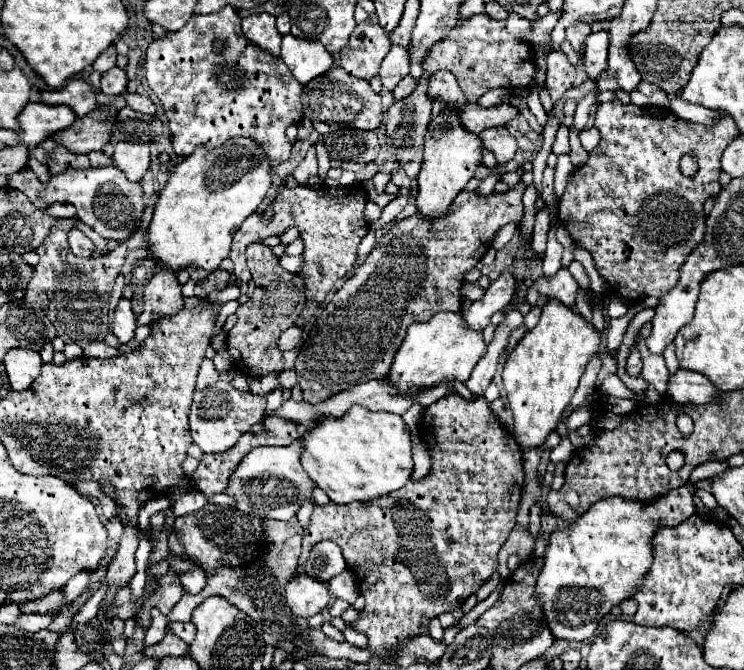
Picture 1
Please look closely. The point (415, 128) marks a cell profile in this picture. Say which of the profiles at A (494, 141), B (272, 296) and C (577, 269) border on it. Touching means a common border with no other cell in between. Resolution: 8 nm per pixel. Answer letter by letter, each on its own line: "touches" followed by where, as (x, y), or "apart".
A: apart
B: apart
C: apart

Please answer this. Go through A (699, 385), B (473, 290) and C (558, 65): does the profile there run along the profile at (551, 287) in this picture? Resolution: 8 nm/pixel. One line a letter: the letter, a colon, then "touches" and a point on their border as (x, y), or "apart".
A: apart
B: apart
C: apart

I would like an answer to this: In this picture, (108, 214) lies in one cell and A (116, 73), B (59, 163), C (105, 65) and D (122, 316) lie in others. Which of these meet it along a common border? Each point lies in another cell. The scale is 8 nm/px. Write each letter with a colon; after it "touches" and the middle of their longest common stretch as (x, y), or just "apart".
A: apart
B: touches (69, 169)
C: apart
D: apart

